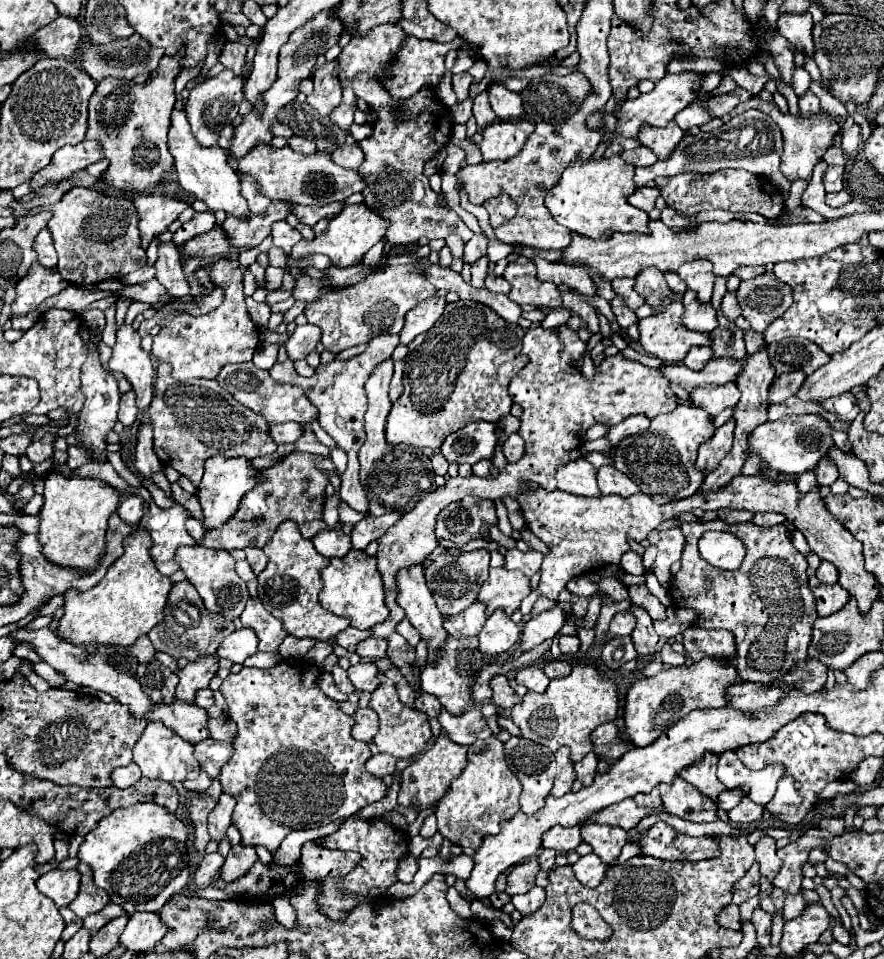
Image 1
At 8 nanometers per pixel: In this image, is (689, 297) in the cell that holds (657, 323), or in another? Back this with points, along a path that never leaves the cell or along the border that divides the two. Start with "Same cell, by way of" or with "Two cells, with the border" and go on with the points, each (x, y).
Two cells, with the border (681, 302), (685, 308), (684, 315), (682, 316), (682, 324), (684, 324), (684, 326), (686, 326), (688, 330), (711, 333)

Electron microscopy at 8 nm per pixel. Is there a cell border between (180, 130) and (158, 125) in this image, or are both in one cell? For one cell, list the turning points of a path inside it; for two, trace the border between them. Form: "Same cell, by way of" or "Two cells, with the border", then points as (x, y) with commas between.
Two cells, with the border (174, 108), (171, 115), (171, 126), (168, 134), (168, 148), (173, 156), (174, 168)

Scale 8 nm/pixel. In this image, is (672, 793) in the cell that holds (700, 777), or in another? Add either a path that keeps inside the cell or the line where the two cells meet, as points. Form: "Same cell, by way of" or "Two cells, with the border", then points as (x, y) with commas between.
Two cells, with the border (679, 777), (698, 788), (701, 795), (707, 796), (713, 803), (717, 803)

